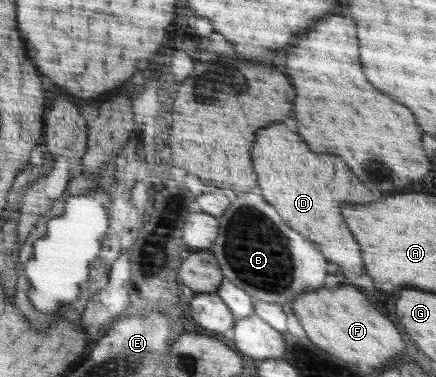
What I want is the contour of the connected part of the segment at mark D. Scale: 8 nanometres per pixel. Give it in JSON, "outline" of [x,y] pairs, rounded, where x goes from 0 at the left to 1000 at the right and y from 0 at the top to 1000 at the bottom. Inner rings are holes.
{"outline":[[[681,324],[631,326],[612,347],[594,347],[594,379],[585,379],[585,454],[594,454],[599,517],[612,517],[612,538],[631,538],[649,560],[649,581],[677,602],[690,623],[732,650],[750,687],[796,719],[828,724],[828,666],[791,586],[778,549],[787,538],[846,538],[856,512],[805,459],[805,448],[768,411],[713,406],[704,379],[681,358]],[[709,432],[709,438],[686,438]]]}

